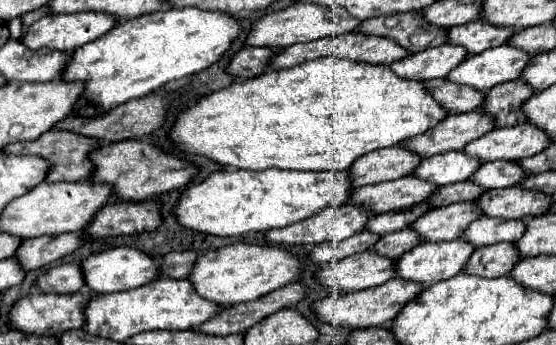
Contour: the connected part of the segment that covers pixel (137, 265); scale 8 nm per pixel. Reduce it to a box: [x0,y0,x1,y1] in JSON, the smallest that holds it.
[81,246,159,294]

